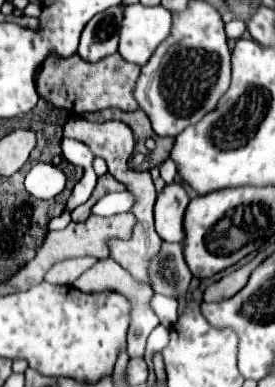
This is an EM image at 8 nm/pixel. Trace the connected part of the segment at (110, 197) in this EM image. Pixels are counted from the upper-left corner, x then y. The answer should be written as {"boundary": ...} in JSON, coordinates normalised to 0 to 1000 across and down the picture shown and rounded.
{"boundary":[[[418,496],[418,501],[389,501],[375,506],[345,532],[338,532],[338,553],[367,553],[367,558],[404,558],[404,553],[440,553],[440,548],[469,548],[491,532],[491,512],[476,506],[476,496]]]}

